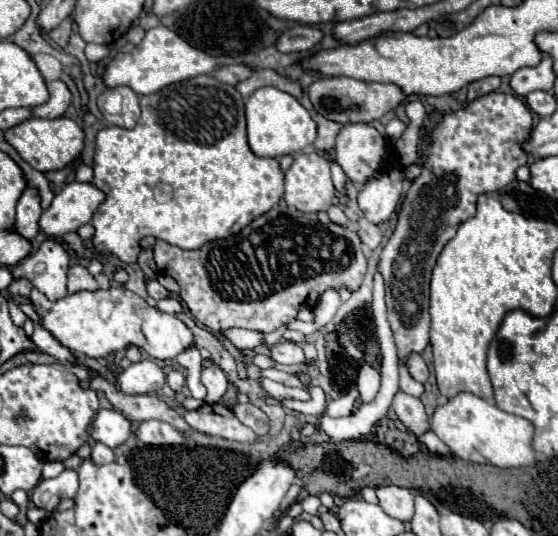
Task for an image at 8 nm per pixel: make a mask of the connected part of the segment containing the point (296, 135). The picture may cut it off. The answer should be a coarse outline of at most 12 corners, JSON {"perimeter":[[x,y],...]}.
{"perimeter":[[288,93],[246,99],[248,145],[258,157],[294,155],[316,123]]}

